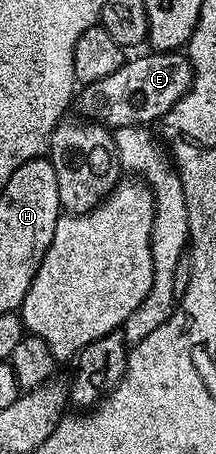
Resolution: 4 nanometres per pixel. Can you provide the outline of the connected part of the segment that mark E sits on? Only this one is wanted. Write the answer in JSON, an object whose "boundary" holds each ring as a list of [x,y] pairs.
{"boundary":[[[165,51],[147,54],[140,55],[137,59],[129,58],[121,67],[114,69],[110,77],[102,77],[102,81],[81,86],[74,99],[75,110],[80,110],[77,112],[83,118],[90,119],[94,123],[103,123],[109,129],[155,124],[192,88],[192,63],[184,53]]]}

